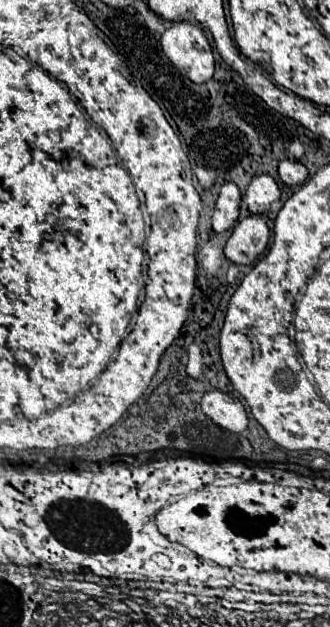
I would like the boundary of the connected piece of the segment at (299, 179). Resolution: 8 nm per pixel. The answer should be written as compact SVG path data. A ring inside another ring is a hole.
M283 159L279 163L279 177L283 183L287 183L289 187L293 185L303 185L307 179L307 169L303 163L295 161L295 159Z

